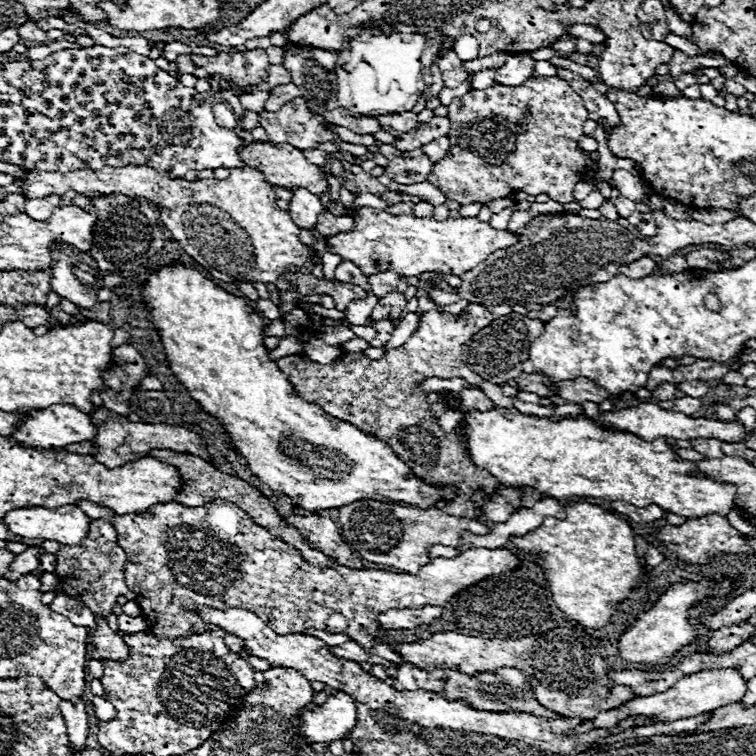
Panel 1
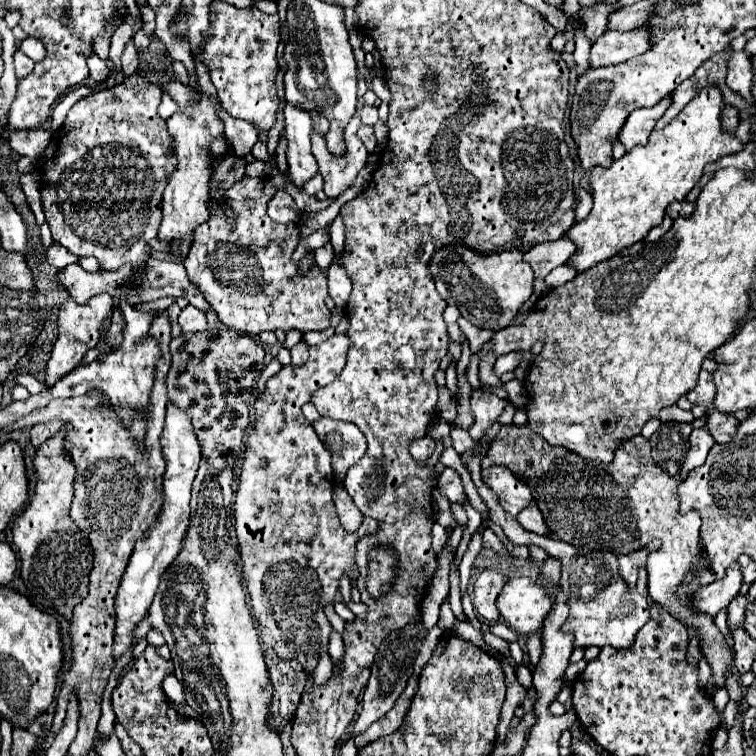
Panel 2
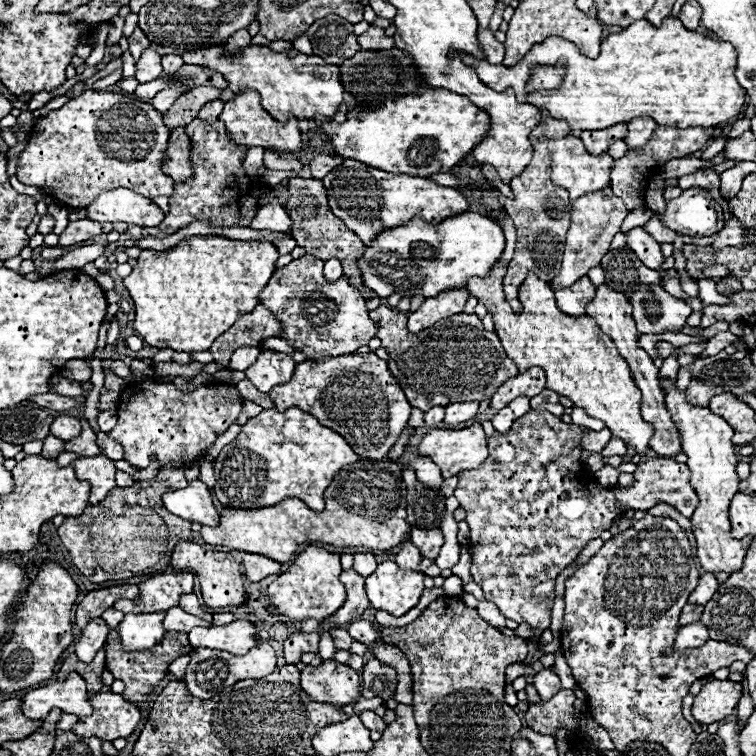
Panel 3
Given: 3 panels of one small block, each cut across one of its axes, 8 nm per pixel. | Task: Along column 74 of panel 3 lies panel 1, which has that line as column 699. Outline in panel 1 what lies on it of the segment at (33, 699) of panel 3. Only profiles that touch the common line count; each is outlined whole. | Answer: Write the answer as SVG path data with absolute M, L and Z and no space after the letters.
M712 670L712 672L692 674L692 676L686 676L686 678L678 680L666 692L658 692L658 694L652 694L652 696L636 696L636 698L628 700L626 704L622 704L620 708L606 710L592 720L584 720L572 732L584 734L584 732L596 730L596 728L612 730L618 722L622 722L630 716L654 716L656 722L674 722L674 720L680 720L680 718L692 718L692 716L710 712L710 710L720 708L722 704L730 704L734 700L742 700L744 694L746 694L746 680L742 680L742 676L738 676L738 672L734 672L734 670Z

